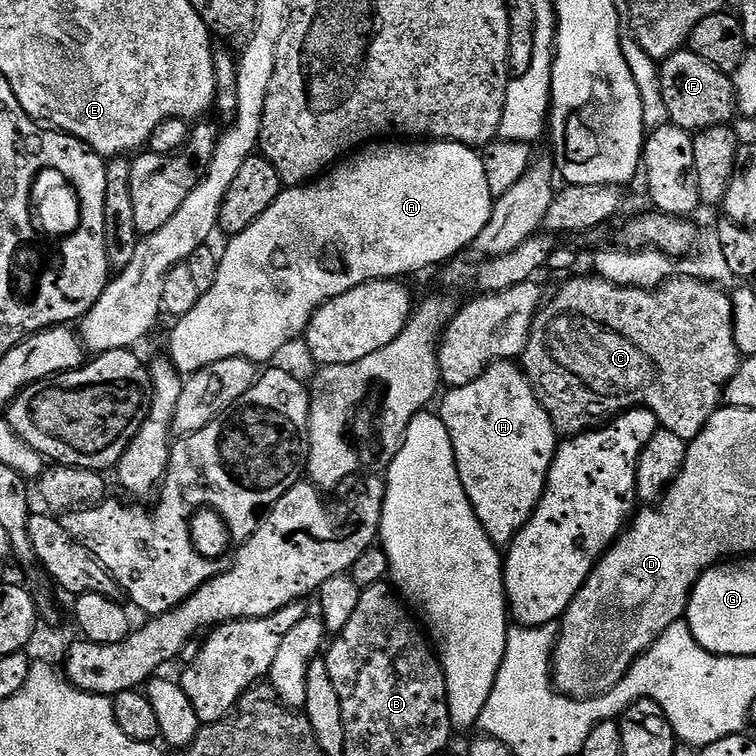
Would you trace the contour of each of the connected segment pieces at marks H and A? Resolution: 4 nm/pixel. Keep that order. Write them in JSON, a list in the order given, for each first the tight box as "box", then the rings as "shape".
[{"box":[438,362,558,546],"shape":[[[512,362],[489,364],[478,379],[470,382],[470,386],[448,388],[443,396],[439,401],[441,404],[438,415],[444,419],[444,425],[450,434],[458,466],[458,478],[462,478],[466,498],[470,498],[470,506],[474,506],[474,514],[478,514],[482,530],[486,530],[486,534],[496,545],[507,546],[531,518],[542,498],[558,447],[556,428],[544,407],[540,405],[523,367]]]},{"box":[167,142,494,374],"shape":[[[376,142],[371,146],[364,146],[355,154],[349,155],[343,162],[337,163],[327,173],[326,178],[317,178],[299,186],[288,186],[281,194],[246,230],[231,237],[227,241],[224,252],[219,253],[220,265],[218,278],[214,278],[214,286],[210,290],[200,293],[198,306],[190,310],[190,314],[179,317],[168,336],[167,359],[171,360],[177,372],[191,374],[210,366],[214,362],[222,362],[222,358],[241,356],[253,362],[272,360],[291,340],[299,341],[308,328],[310,318],[327,300],[338,298],[338,294],[346,294],[354,290],[354,286],[362,286],[368,280],[391,280],[393,278],[408,278],[411,272],[420,272],[423,268],[432,268],[435,264],[447,265],[453,258],[459,257],[463,248],[471,249],[475,245],[478,234],[486,230],[486,222],[490,222],[494,197],[490,190],[490,182],[486,182],[486,170],[481,153],[464,144],[451,142]]]}]

